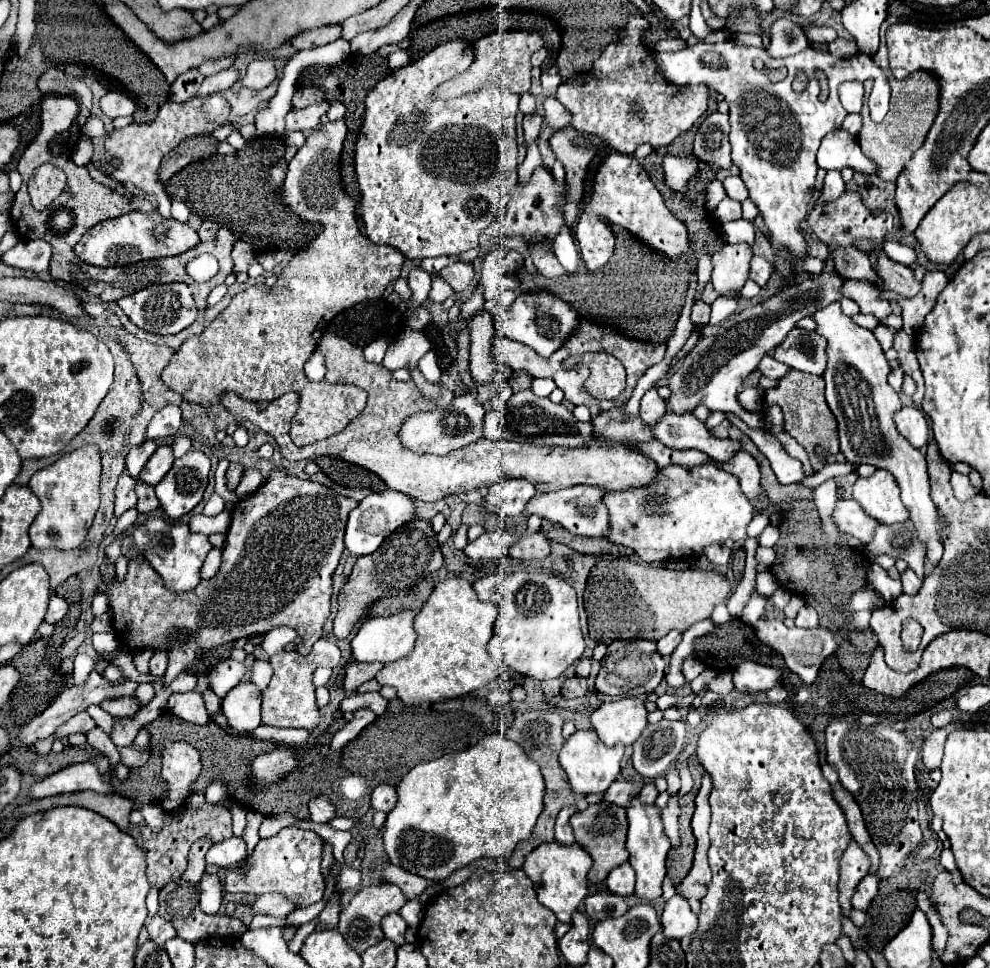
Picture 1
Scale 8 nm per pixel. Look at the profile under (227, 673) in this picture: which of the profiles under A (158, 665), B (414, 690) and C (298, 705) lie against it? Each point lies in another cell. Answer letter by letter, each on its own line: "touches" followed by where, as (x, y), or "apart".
A: apart
B: apart
C: apart

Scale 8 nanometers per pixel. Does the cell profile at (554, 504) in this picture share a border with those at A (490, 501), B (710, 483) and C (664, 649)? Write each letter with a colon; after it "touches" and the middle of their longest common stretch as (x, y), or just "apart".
A: touches (528, 504)
B: touches (608, 514)
C: apart

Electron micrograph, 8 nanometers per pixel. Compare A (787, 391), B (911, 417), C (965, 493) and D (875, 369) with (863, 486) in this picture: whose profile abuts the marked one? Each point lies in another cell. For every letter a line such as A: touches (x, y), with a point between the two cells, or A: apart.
A: apart
B: apart
C: apart
D: touches (899, 489)

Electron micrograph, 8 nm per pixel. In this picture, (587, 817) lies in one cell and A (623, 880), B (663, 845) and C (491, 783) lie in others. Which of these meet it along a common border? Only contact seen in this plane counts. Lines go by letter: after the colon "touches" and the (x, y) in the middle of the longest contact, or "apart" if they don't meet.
A: touches (614, 868)
B: touches (626, 835)
C: apart

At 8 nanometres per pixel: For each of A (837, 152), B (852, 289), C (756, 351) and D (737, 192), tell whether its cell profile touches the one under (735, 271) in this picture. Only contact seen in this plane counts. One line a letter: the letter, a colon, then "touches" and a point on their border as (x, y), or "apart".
A: apart
B: apart
C: apart
D: apart

